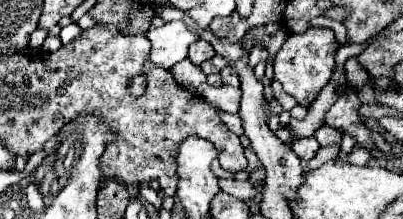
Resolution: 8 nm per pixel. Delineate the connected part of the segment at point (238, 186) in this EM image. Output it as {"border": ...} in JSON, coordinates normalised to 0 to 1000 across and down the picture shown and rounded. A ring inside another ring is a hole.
{"border":[[[548,817],[543,826],[543,854],[548,872],[578,890],[578,900],[593,900],[603,918],[618,918],[618,909],[633,909],[633,890],[643,881],[643,845],[623,836],[618,817],[613,826],[588,826],[588,817]]]}

